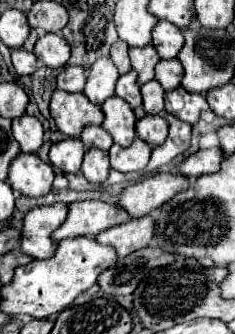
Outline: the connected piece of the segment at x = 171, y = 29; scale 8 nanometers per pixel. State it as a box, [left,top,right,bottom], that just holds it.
[152,21,184,59]

